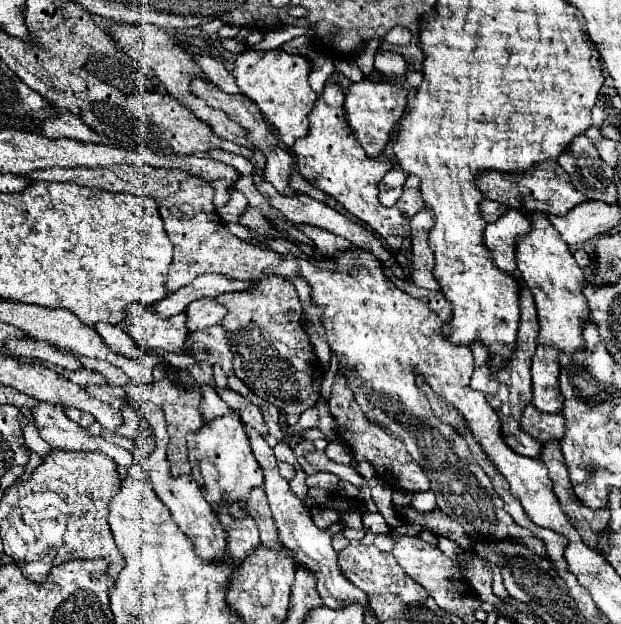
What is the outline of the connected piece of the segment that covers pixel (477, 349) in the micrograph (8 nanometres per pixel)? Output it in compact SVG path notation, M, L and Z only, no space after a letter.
M521 287L519 291L519 309L521 309L521 321L519 321L519 329L517 329L517 349L513 359L501 369L501 371L491 371L489 369L489 349L485 349L483 343L475 343L473 345L473 357L475 357L475 371L471 377L471 385L473 389L481 391L487 401L491 403L491 407L497 411L499 419L501 419L501 429L503 429L503 437L505 443L509 443L509 447L525 457L537 457L541 451L541 443L533 437L529 437L527 433L519 431L519 423L521 423L521 413L523 407L527 403L531 403L531 357L533 357L533 349L535 349L535 337L537 337L537 313L535 313L535 303L533 303L533 295Z

